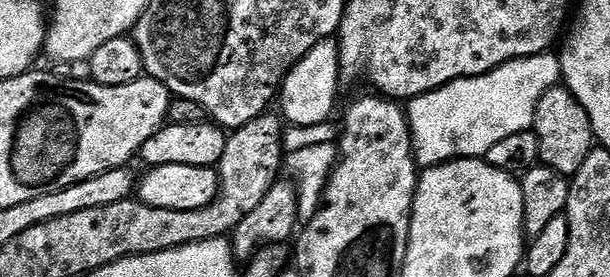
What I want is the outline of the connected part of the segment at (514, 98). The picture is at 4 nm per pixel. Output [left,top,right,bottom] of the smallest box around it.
[409,51,560,167]

